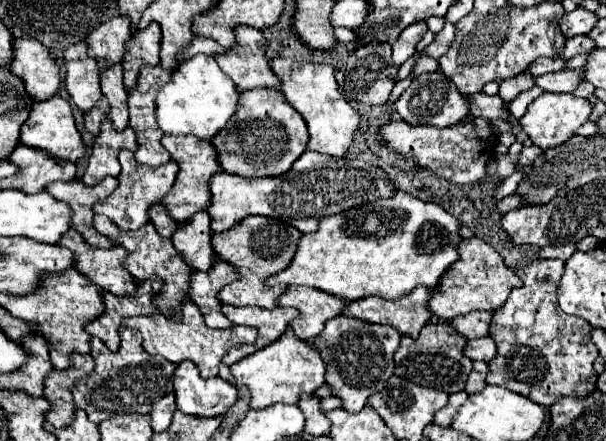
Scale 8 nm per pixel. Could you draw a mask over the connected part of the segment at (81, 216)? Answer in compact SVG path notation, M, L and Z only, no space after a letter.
M104 177L96 185L86 185L80 179L54 181L54 183L46 185L46 193L50 193L54 199L66 203L72 209L70 227L76 229L88 245L108 249L108 247L114 247L114 243L110 239L102 237L100 233L94 233L94 229L90 229L90 221L94 217L92 205L98 201L104 201L116 189L116 185L118 185L116 181L118 181L116 177Z

